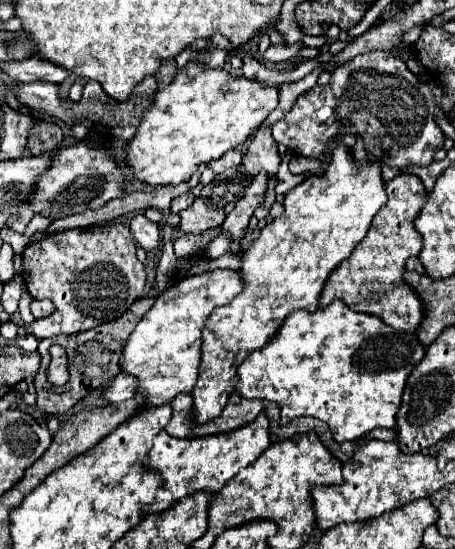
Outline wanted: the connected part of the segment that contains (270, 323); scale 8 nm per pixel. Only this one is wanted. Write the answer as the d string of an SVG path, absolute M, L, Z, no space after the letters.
M346 145L332 151L326 175L308 177L286 193L284 213L266 223L260 235L242 251L242 291L222 307L216 307L202 329L202 361L198 383L192 389L194 423L216 419L238 383L238 365L256 349L262 349L282 321L296 309L316 311L322 287L338 263L350 257L358 241L366 237L372 217L386 203L380 161L358 165Z

